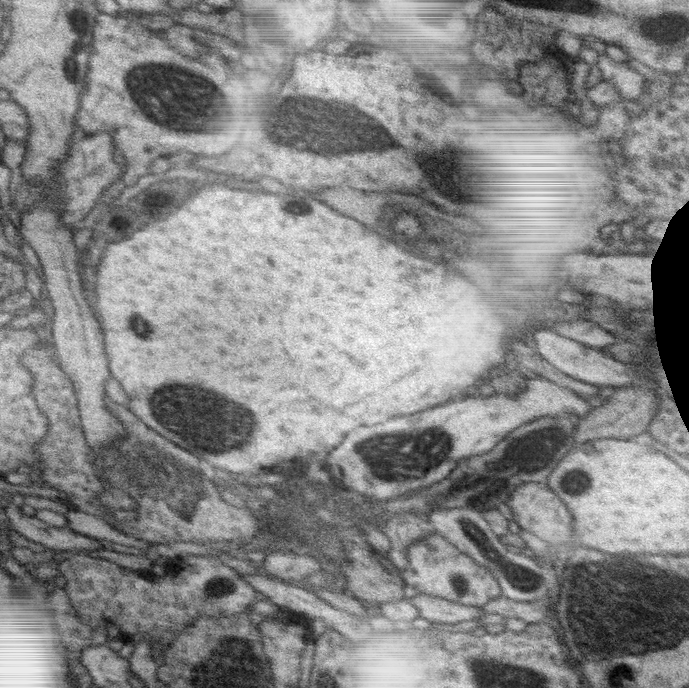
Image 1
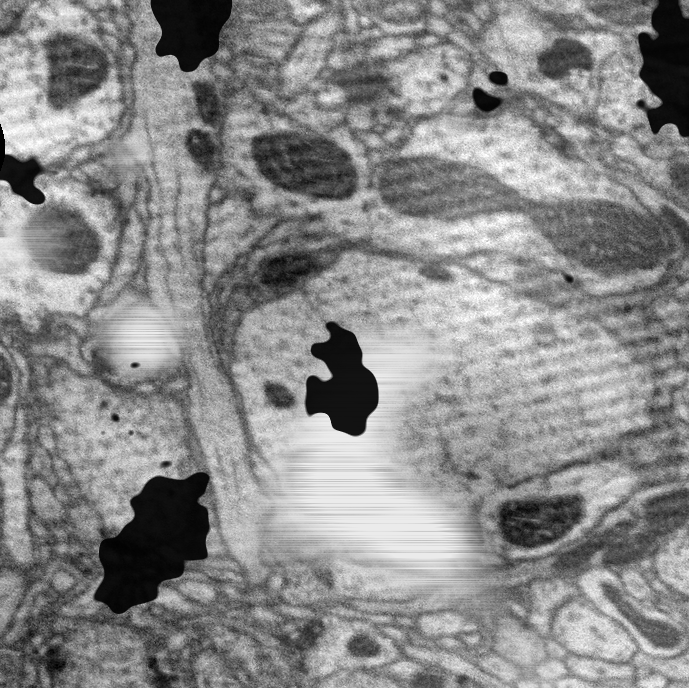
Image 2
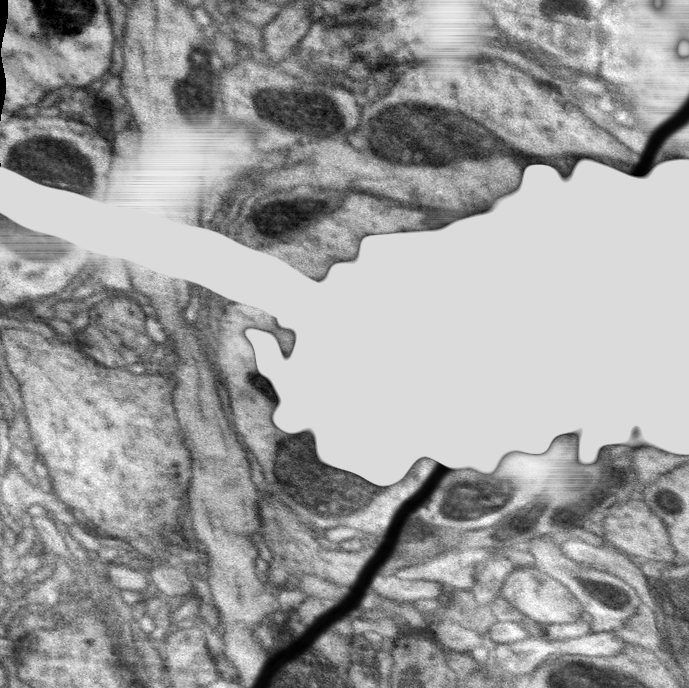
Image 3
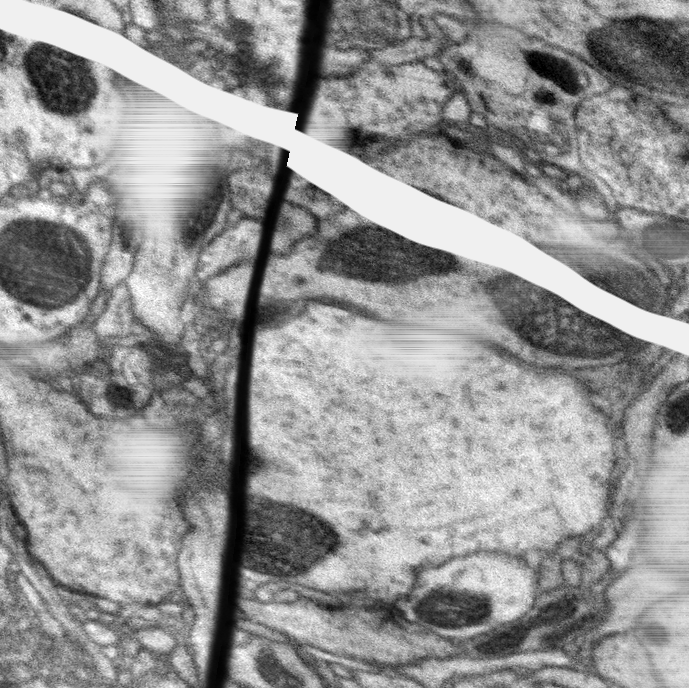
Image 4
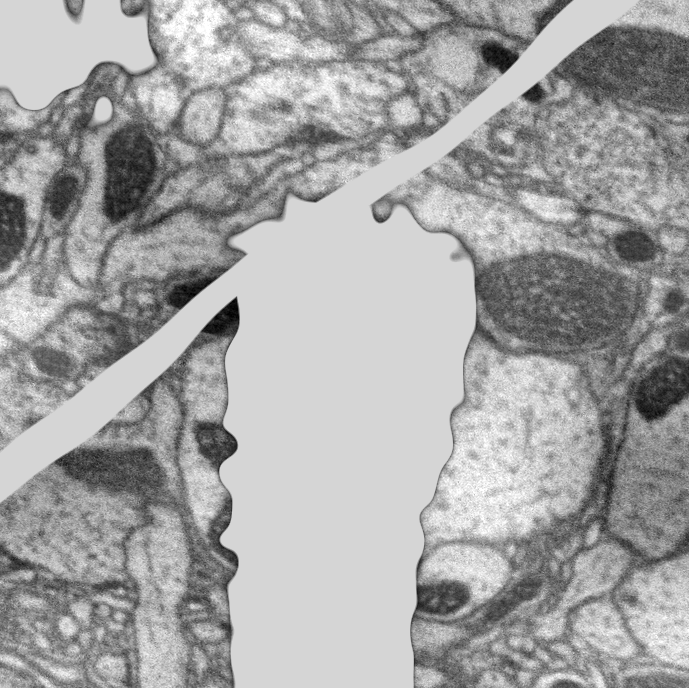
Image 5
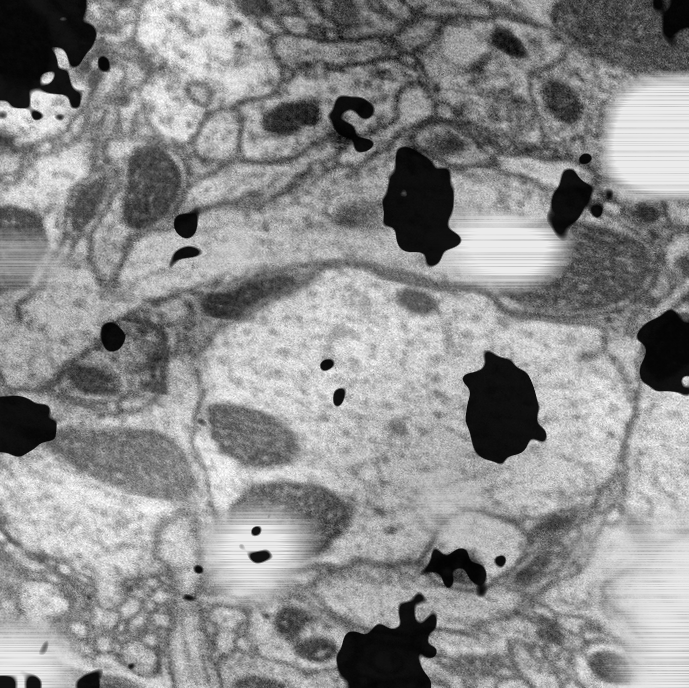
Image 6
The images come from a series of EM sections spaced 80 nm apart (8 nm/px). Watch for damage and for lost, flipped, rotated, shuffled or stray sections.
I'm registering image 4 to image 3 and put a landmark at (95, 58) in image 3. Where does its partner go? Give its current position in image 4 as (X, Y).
(96, 144)

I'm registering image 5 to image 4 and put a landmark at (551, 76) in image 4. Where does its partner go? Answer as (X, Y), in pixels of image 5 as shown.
(498, 68)

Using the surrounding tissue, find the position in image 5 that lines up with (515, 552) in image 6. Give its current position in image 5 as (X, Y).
(495, 584)

